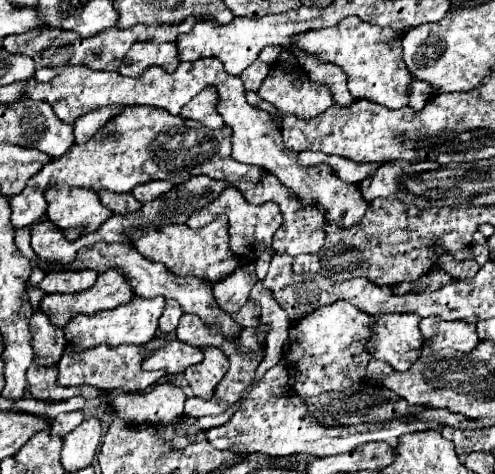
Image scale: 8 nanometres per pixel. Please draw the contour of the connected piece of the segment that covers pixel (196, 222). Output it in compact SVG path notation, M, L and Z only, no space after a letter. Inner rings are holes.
M226 188L214 202L210 202L208 206L196 210L188 218L186 224L190 228L200 228L202 224L212 222L220 214L226 214L228 220L230 220L230 248L232 248L232 252L236 256L248 258L248 260L250 258L256 258L264 248L270 248L272 246L274 232L282 226L282 214L280 214L280 208L278 208L276 202L266 202L266 204L260 204L260 206L248 204L244 200L244 196L236 188Z

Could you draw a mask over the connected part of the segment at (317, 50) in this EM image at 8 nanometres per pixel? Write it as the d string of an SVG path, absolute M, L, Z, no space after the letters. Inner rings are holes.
M356 16L344 18L332 28L312 30L296 36L294 46L310 52L312 56L340 66L348 74L348 90L358 98L368 98L392 110L404 108L410 102L412 76L402 60L402 34L392 28L368 24Z

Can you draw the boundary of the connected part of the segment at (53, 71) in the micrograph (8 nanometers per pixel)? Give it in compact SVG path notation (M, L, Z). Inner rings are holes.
M38 62L34 78L36 78L38 82L48 82L48 80L52 80L52 78L58 74L58 68L60 68L60 66L42 66L42 64Z

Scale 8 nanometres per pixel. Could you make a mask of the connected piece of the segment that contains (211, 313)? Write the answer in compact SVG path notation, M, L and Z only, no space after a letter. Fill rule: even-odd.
M92 244L92 248L80 248L80 252L76 254L76 264L72 264L70 270L106 272L110 268L122 270L124 276L128 276L128 282L132 284L132 292L136 292L136 296L142 296L142 298L156 298L156 296L174 298L182 306L184 312L200 316L208 326L222 328L222 332L228 338L236 340L236 336L240 334L240 326L224 310L218 308L210 286L206 286L202 280L182 278L182 276L168 272L168 268L164 268L164 264L156 264L156 262L144 258L136 248L128 248L128 244Z

